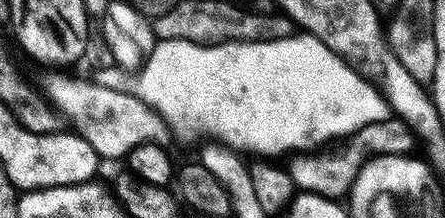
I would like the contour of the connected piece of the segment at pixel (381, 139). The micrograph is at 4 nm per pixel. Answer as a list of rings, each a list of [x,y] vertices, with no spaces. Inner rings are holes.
[[[387,118],[372,122],[358,132],[351,132],[333,146],[291,155],[288,171],[295,189],[312,196],[326,196],[329,200],[338,200],[349,193],[360,170],[370,160],[375,160],[378,156],[405,156],[413,153],[413,148],[416,148],[416,141],[406,123],[397,118]],[[334,146],[335,148],[330,148]]]

